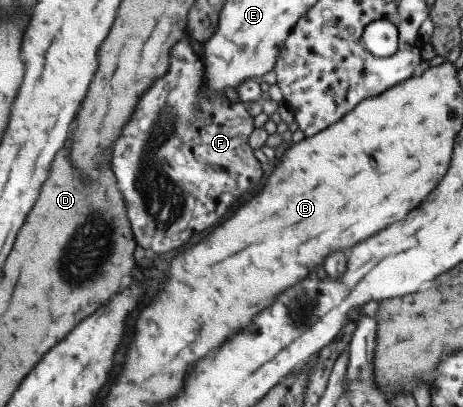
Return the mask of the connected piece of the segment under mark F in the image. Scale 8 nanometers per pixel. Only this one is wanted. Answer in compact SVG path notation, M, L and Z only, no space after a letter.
M185 39L173 43L173 46L169 49L168 57L169 64L167 65L165 74L161 78L157 78L157 81L153 82L139 96L129 122L125 122L125 126L121 128L121 134L117 136L117 140L113 144L111 166L109 166L113 174L115 174L117 188L121 190L121 196L123 196L125 206L127 206L127 218L130 222L133 240L136 242L136 246L145 249L147 254L161 254L161 252L169 252L173 248L185 246L195 234L201 234L203 230L207 230L207 227L211 228L215 222L219 222L229 212L229 208L235 206L235 202L249 188L253 188L261 180L261 174L263 174L259 168L259 162L252 153L252 148L248 145L248 136L254 127L252 125L252 116L246 111L244 103L242 101L231 102L227 97L222 97L221 95L208 97L210 90L206 87L206 81L203 80L204 66Z

